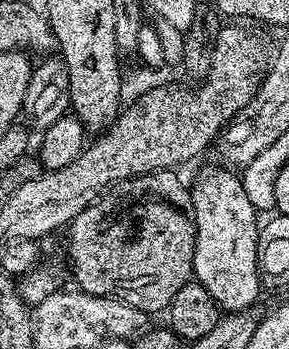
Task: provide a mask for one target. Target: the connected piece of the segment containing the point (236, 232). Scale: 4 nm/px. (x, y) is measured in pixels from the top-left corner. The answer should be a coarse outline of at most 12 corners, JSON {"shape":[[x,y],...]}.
{"shape":[[230,167],[190,185],[194,279],[224,313],[259,296],[260,213]]}

